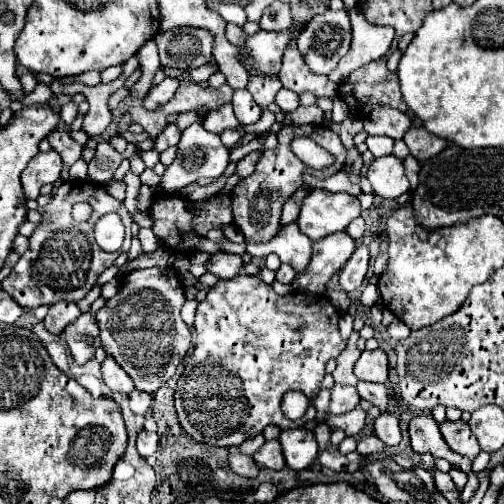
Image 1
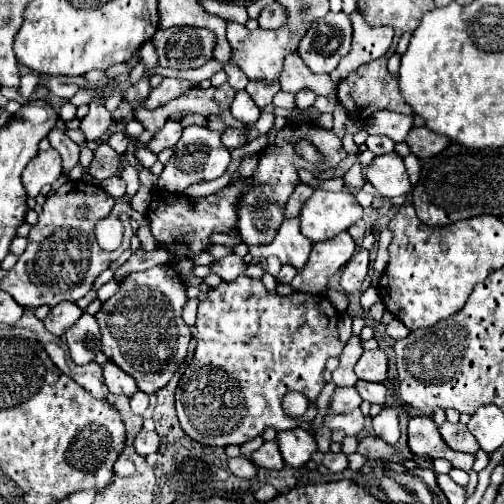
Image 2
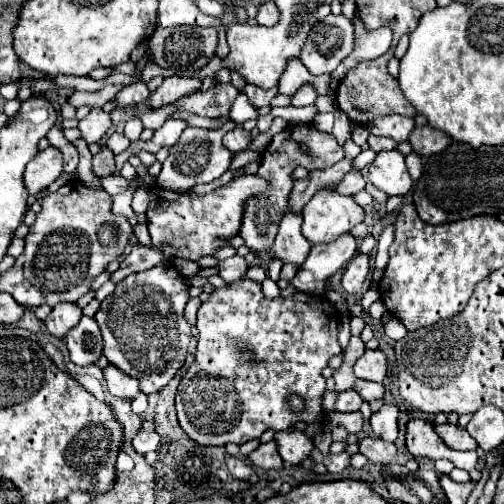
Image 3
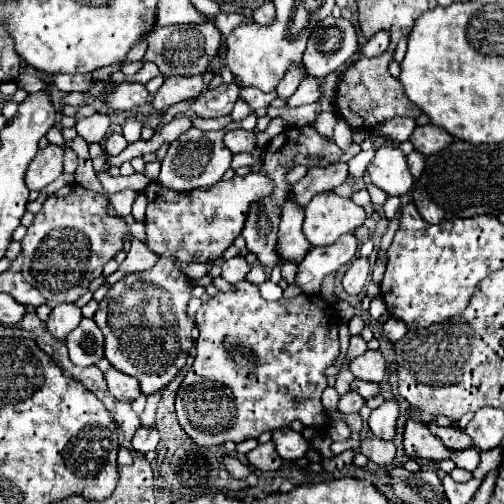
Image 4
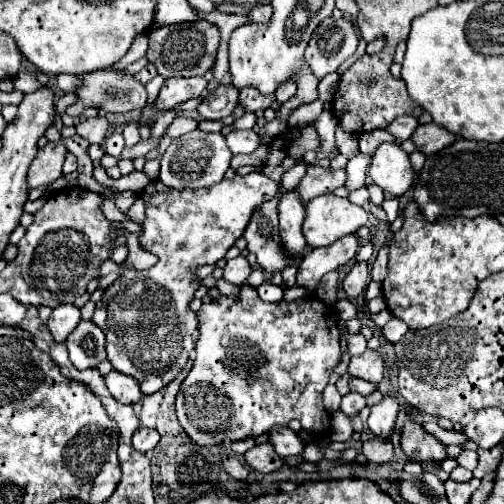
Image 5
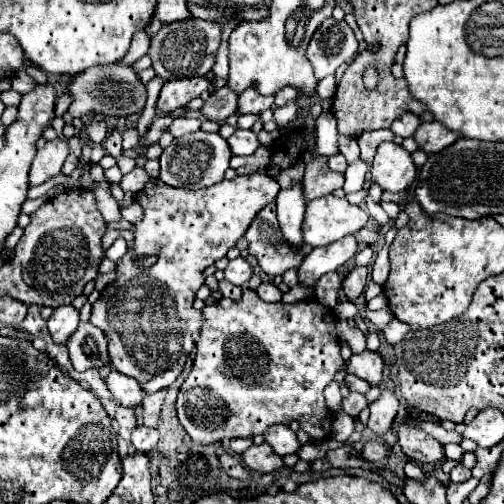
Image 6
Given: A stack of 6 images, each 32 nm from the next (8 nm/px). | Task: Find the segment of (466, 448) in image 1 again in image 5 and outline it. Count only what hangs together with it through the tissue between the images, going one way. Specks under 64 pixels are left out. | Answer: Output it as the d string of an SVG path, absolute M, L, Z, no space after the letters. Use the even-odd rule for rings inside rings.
M430 420L426 424L422 424L426 428L426 432L430 432L434 438L438 438L444 446L464 446L468 442L468 436L464 432L458 432L458 430L444 430L436 424L436 420Z

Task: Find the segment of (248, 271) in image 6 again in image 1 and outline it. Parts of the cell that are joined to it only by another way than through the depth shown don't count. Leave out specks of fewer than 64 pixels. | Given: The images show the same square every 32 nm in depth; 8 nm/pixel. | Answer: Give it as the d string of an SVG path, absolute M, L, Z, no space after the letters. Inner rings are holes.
M218 252L218 254L210 254L210 260L204 266L210 274L214 274L218 278L232 278L232 276L240 274L242 258L238 254Z

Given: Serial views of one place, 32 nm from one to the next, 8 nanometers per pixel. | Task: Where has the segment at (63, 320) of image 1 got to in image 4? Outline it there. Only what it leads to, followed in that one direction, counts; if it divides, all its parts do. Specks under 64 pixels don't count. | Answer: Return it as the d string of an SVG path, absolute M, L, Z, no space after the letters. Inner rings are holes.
M58 304L56 308L52 308L46 326L54 338L64 340L80 324L80 320L82 320L82 312L76 304Z

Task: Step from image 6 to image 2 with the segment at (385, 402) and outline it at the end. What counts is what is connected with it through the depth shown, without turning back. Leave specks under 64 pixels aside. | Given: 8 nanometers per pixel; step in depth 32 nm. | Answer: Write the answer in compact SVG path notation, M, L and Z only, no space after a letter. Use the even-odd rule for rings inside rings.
M384 408L376 418L372 418L374 434L382 438L386 444L394 446L400 440L400 428L398 428L398 414L392 408Z

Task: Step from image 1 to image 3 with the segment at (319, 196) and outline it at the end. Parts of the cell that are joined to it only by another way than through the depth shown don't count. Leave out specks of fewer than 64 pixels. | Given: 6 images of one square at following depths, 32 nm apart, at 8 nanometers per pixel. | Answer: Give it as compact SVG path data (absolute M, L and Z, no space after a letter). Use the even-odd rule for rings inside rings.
M318 190L302 210L302 234L310 244L332 242L364 220L364 210L352 196Z

